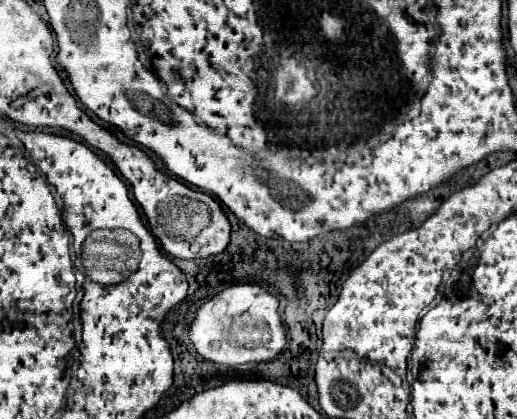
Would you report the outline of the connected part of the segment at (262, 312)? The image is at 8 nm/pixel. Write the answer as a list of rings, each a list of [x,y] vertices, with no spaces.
[[[236,283],[216,293],[196,311],[194,321],[188,323],[188,337],[200,357],[218,365],[236,367],[244,363],[272,361],[286,345],[278,307],[278,297],[260,285]]]

